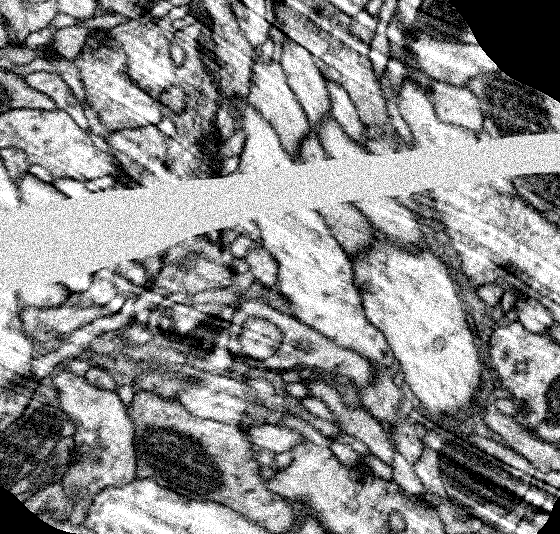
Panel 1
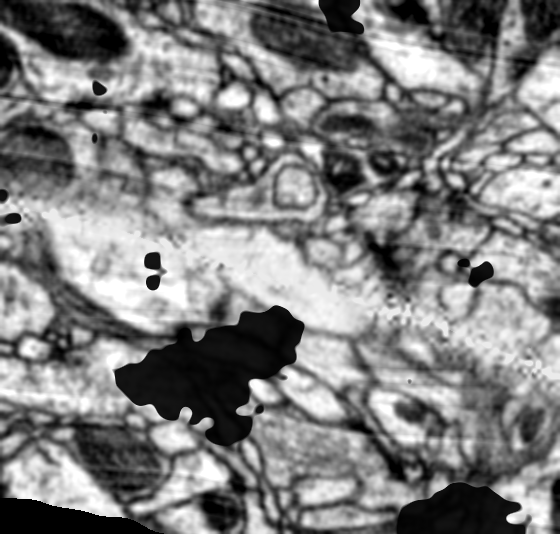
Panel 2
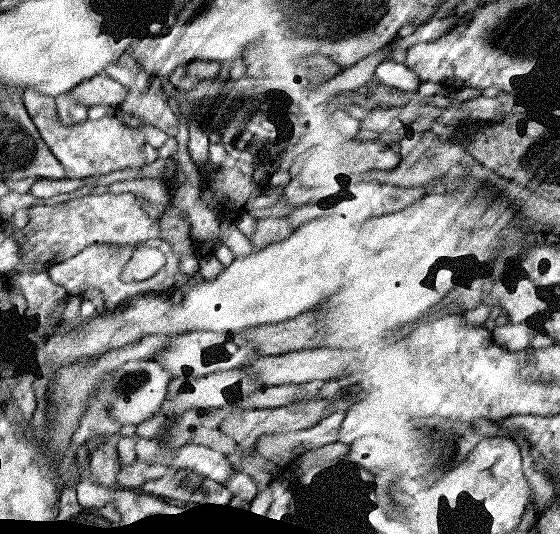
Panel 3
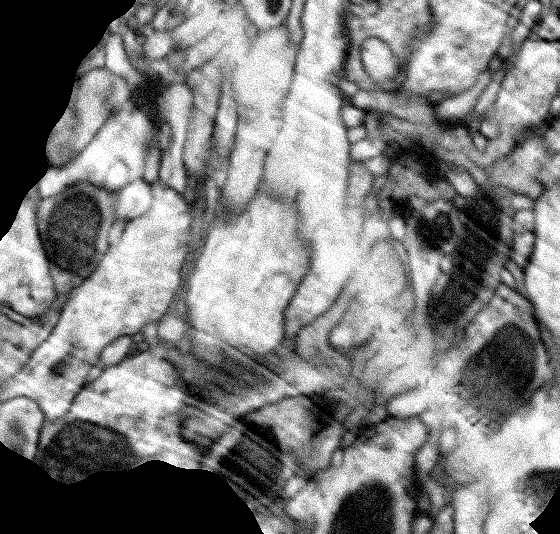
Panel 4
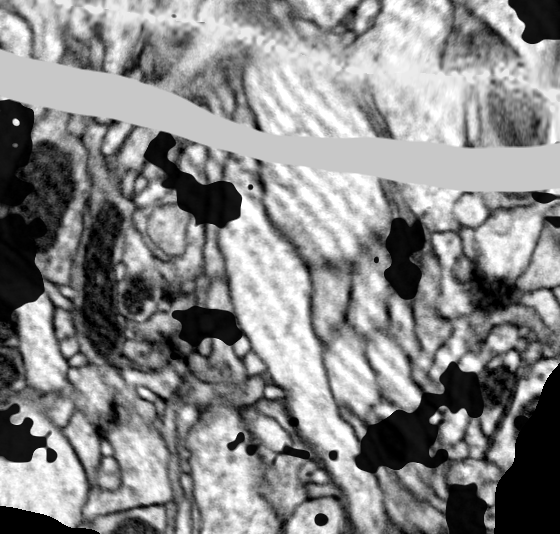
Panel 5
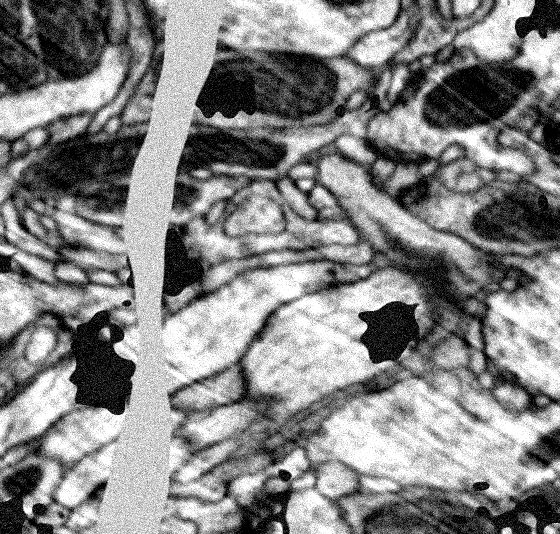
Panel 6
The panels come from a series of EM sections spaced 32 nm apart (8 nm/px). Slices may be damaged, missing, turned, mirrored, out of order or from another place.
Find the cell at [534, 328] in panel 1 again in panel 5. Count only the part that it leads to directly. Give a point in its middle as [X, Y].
[367, 10]

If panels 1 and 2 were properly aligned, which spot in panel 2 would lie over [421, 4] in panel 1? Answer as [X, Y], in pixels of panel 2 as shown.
[244, 515]

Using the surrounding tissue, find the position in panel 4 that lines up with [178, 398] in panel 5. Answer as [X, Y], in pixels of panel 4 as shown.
[450, 123]

